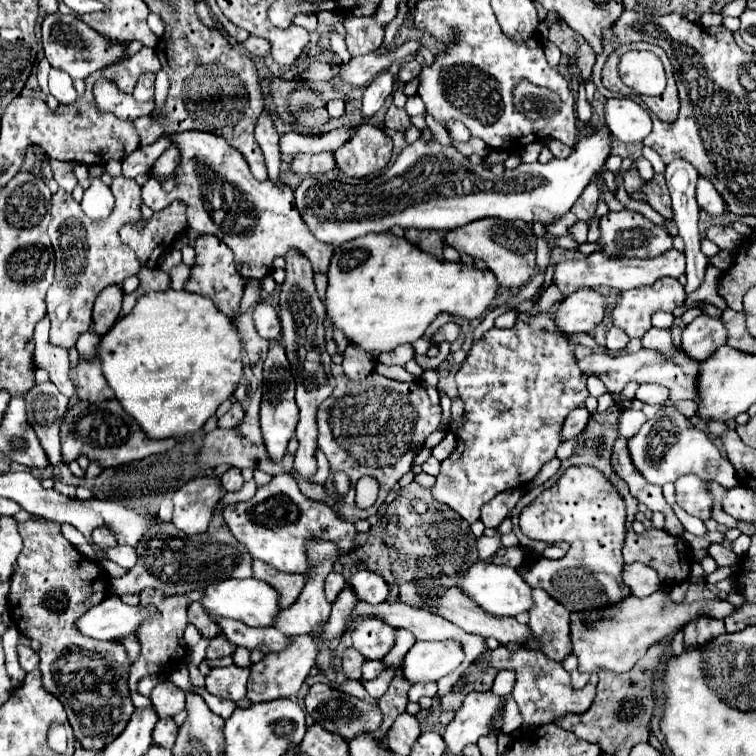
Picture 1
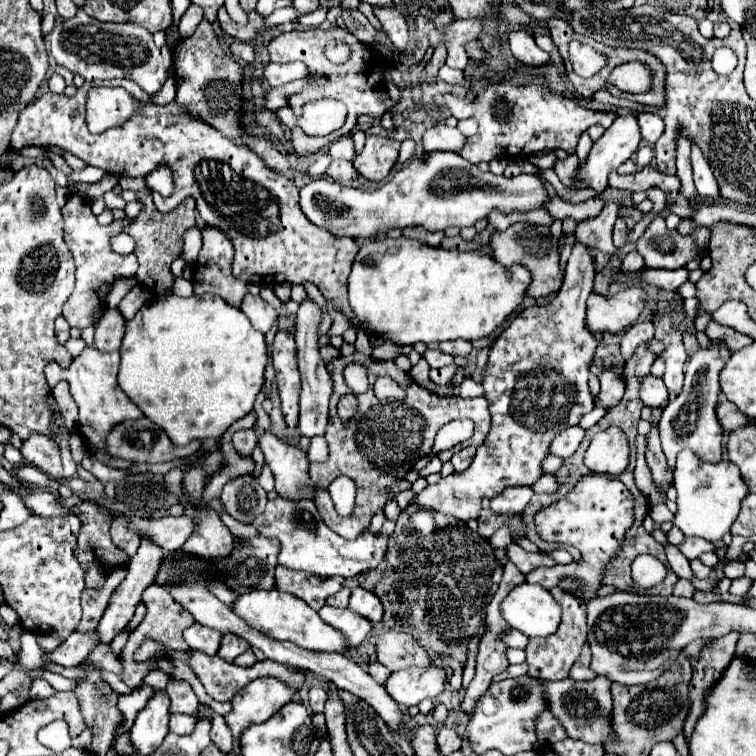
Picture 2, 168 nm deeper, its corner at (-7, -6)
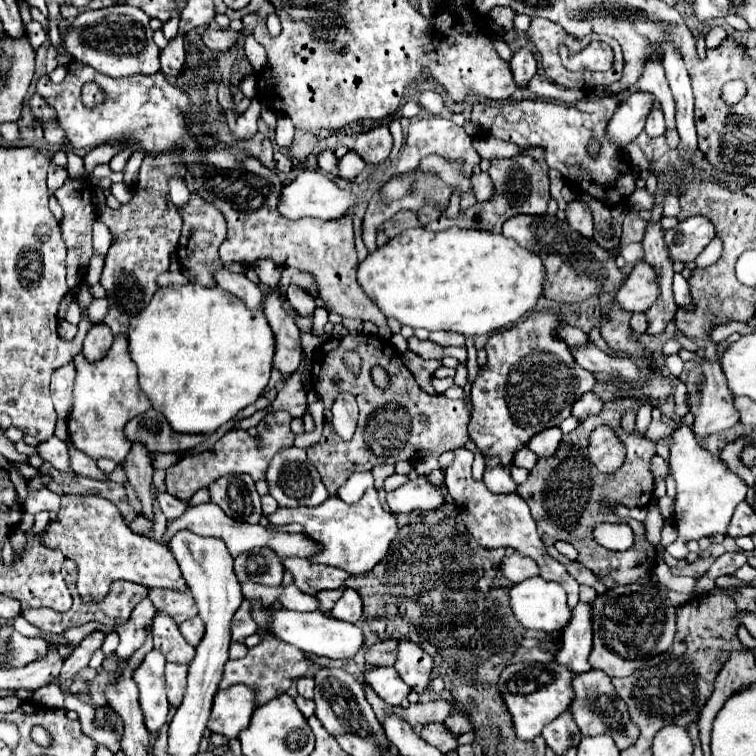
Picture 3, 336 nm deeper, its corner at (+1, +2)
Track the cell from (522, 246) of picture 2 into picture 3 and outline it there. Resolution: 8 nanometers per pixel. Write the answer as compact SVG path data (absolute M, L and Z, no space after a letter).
M513 216L503 224L503 234L507 238L517 240L519 246L531 248L537 252L547 268L547 284L545 284L545 298L553 302L577 304L587 300L595 294L609 294L623 286L625 274L617 268L615 258L603 250L593 238L579 236L575 230L569 228L567 222L559 222L555 216Z

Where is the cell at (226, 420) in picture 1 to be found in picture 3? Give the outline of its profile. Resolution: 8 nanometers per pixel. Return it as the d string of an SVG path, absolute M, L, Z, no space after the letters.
M269 412L259 424L257 424L257 432L259 432L259 442L255 438L251 438L245 430L237 428L237 430L231 430L229 434L225 434L211 452L203 452L203 454L189 454L189 456L183 456L175 466L171 466L167 470L167 478L165 478L165 484L167 484L167 492L183 502L187 502L197 490L209 486L213 480L217 480L219 476L223 474L249 474L255 482L257 480L265 480L265 474L267 474L267 468L269 468L269 462L271 458L283 450L283 448L289 448L293 446L293 440L295 440L295 434L289 430L289 422L291 422L291 416L289 412Z

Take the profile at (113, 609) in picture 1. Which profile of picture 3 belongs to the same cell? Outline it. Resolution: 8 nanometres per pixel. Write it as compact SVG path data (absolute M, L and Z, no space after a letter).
M13 632L11 636L11 652L5 654L9 658L11 666L25 666L31 660L37 660L39 656L47 654L47 642L41 638L27 638L19 632Z

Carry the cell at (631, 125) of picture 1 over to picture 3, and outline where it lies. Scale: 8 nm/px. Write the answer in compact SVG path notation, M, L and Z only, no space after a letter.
M653 110L651 112L651 116L647 118L647 124L645 124L645 132L651 138L665 134L665 120L663 120L663 112L661 110Z

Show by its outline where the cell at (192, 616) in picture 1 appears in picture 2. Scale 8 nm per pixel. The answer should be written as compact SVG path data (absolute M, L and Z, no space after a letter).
M195 622L191 628L187 628L183 632L183 638L191 650L201 650L207 656L217 654L219 644L221 644L221 632L217 632L213 628L205 628L199 622Z

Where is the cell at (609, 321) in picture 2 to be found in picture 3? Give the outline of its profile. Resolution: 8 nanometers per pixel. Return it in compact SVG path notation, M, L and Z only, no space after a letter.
M639 262L625 278L625 284L617 292L615 300L621 304L623 310L647 312L655 304L659 294L661 290L657 284L657 270L647 262Z

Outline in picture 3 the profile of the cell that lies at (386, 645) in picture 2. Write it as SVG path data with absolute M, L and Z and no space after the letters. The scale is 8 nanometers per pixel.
M399 640L399 656L395 662L395 670L421 696L429 690L433 658L419 644L411 640Z

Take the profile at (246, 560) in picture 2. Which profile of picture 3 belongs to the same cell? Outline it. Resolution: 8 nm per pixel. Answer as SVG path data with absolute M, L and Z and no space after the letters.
M255 548L249 554L235 558L235 574L239 582L255 582L265 586L279 586L283 582L281 560L269 548Z

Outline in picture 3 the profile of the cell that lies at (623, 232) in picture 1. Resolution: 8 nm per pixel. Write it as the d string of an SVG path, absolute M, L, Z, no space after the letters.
M691 216L665 232L671 260L695 260L713 238L713 224L705 216Z

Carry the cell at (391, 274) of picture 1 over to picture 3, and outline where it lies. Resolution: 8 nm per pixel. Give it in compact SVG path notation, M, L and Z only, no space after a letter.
M413 228L391 238L383 248L377 248L357 268L357 278L365 294L381 308L385 316L395 316L401 324L425 330L449 330L463 336L479 336L503 330L533 312L543 296L547 272L539 254L521 248L515 240L489 230L447 228L429 232Z

